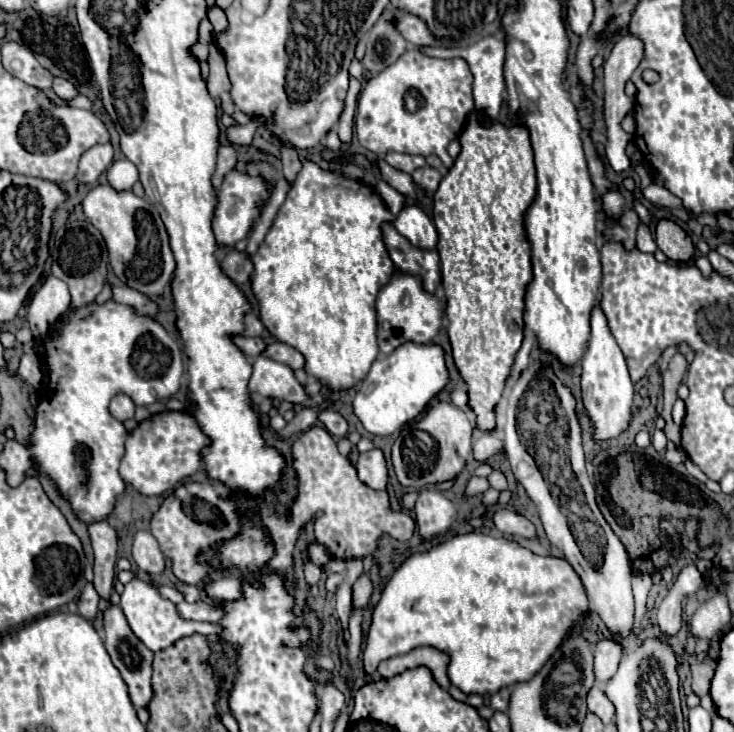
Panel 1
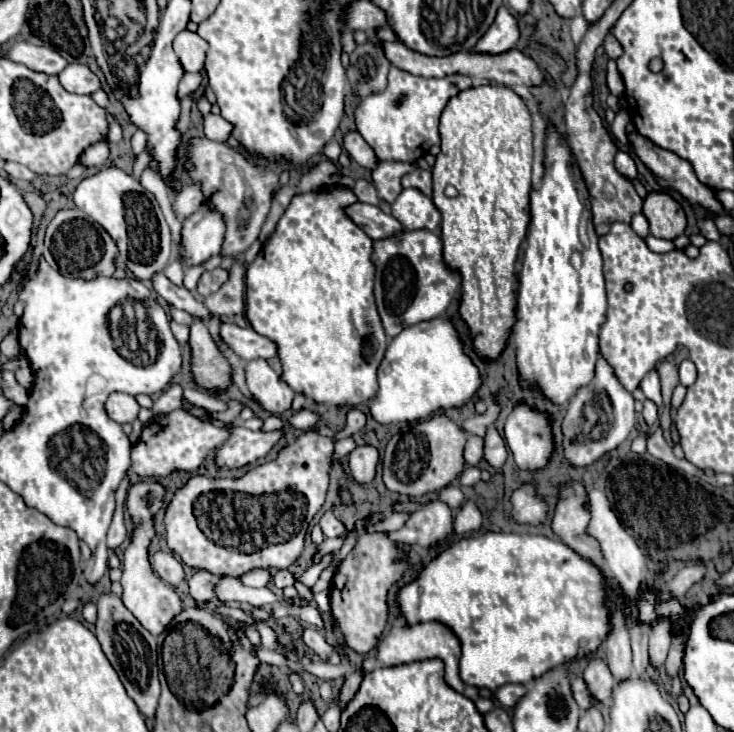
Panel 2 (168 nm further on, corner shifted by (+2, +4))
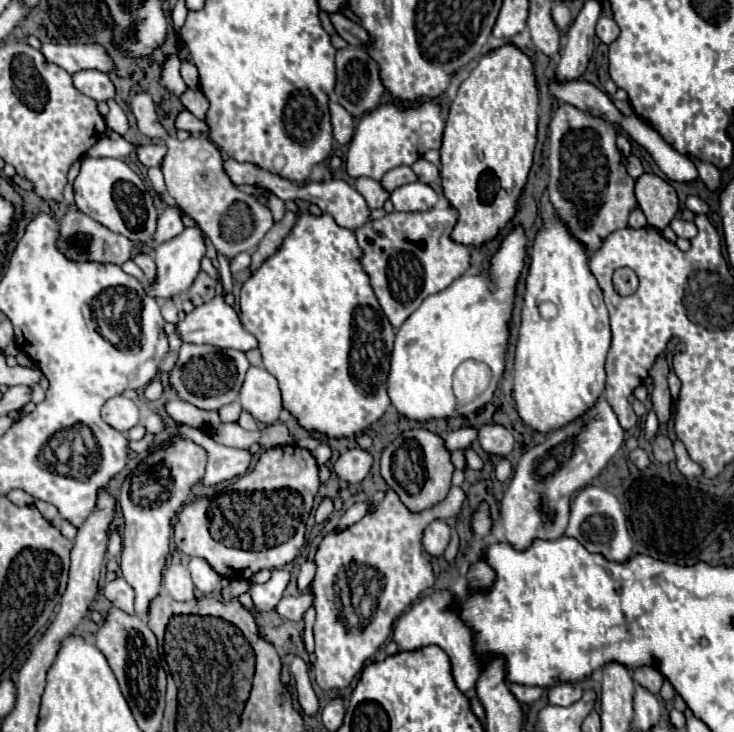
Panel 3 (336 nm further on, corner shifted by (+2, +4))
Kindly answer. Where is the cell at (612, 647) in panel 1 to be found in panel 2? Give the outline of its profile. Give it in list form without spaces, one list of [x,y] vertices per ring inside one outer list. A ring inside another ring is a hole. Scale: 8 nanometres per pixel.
[[[591,659],[585,669],[583,679],[585,679],[589,693],[593,695],[595,701],[605,703],[611,697],[613,687],[615,687],[615,679],[603,659]]]

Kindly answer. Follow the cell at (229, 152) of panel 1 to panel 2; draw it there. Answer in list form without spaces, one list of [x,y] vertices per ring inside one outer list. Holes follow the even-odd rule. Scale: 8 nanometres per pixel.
[[[183,185],[173,201],[173,211],[179,219],[187,219],[193,211],[203,205],[203,195],[199,185]]]

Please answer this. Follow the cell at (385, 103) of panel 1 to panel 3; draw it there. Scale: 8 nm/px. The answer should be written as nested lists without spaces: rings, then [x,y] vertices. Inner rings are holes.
[[[389,101],[365,113],[357,123],[353,141],[347,151],[347,173],[355,179],[363,175],[381,179],[393,167],[413,165],[417,159],[423,157],[427,149],[439,149],[445,125],[441,113],[443,105],[435,101],[421,101],[411,107],[403,107],[397,101]]]

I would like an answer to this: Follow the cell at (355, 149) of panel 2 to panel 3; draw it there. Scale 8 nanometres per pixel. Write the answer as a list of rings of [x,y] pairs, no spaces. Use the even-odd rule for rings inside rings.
[[[329,103],[329,109],[331,109],[331,123],[333,123],[333,137],[341,143],[341,145],[347,145],[351,143],[353,139],[353,117],[339,105],[339,103]]]

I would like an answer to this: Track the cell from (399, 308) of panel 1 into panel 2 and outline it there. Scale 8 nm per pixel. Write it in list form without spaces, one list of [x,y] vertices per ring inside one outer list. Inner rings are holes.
[[[401,229],[389,239],[373,241],[371,261],[375,265],[375,301],[387,337],[443,315],[461,287],[461,275],[443,261],[443,243],[437,231]]]

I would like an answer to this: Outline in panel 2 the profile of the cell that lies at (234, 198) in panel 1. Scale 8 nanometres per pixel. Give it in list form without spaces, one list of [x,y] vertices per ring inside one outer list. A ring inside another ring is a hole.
[[[201,205],[181,227],[181,251],[179,257],[187,267],[201,265],[209,257],[219,255],[225,235],[225,223],[217,211]]]

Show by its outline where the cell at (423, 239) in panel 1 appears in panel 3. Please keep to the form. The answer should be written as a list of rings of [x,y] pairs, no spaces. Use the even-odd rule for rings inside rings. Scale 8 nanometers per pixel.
[[[409,183],[405,187],[397,187],[391,193],[391,201],[395,211],[405,213],[421,213],[429,211],[439,203],[439,195],[427,183]]]

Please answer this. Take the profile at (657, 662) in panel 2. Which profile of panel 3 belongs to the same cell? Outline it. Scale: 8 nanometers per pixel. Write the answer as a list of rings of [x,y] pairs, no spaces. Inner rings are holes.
[[[641,665],[641,667],[635,667],[631,669],[631,675],[637,683],[641,683],[643,687],[649,687],[649,691],[653,691],[655,695],[659,693],[661,685],[663,685],[663,675],[657,667],[651,667],[651,665]]]

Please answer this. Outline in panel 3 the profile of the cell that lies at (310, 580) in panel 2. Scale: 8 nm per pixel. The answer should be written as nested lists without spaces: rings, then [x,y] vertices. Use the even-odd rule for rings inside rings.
[[[273,569],[271,573],[271,579],[263,585],[249,583],[249,595],[261,611],[273,611],[275,605],[281,601],[285,587],[291,581],[291,573],[285,569]]]

